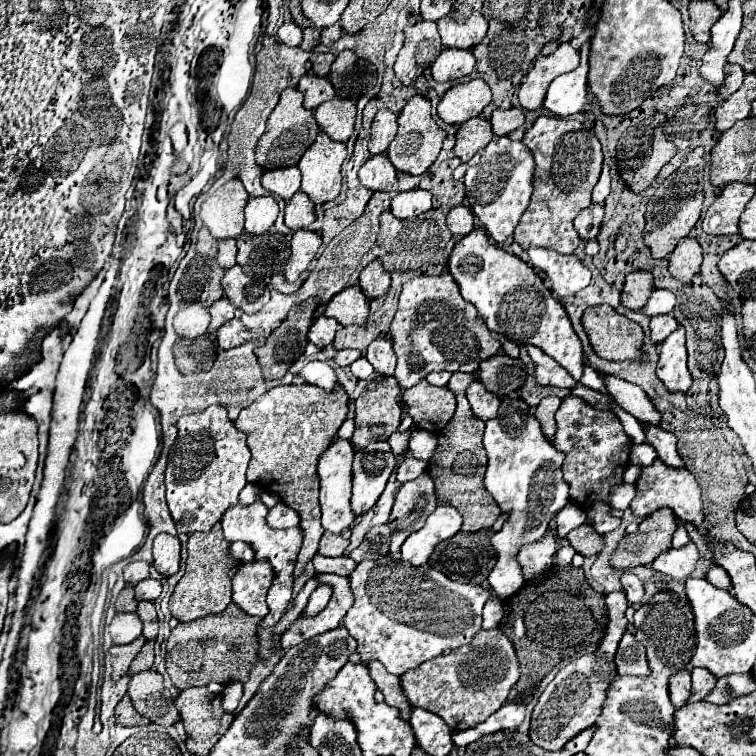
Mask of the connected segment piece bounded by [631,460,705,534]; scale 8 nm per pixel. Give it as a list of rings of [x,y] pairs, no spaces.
[[[655,460],[653,466],[643,468],[643,474],[639,476],[635,488],[637,488],[637,496],[631,504],[631,510],[637,516],[649,516],[659,508],[671,508],[679,520],[691,522],[701,534],[705,534],[705,522],[703,522],[705,512],[701,502],[701,488],[695,476],[687,468],[669,468],[661,460]]]

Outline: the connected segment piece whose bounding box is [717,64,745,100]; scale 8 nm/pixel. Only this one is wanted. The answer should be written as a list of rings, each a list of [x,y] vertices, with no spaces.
[[[727,64],[725,66],[725,82],[721,84],[721,88],[717,90],[717,94],[727,100],[733,92],[739,90],[739,86],[743,84],[743,78],[745,78],[745,72],[739,68],[739,66],[733,66],[733,64]]]

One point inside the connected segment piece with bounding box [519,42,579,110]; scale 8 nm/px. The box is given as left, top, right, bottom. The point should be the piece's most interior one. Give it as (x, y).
(545, 69)

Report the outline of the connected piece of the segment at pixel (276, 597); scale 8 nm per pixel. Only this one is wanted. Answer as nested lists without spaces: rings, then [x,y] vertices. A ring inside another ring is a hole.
[[[255,500],[253,504],[249,506],[243,506],[243,504],[235,504],[233,508],[227,508],[227,512],[223,514],[221,518],[221,526],[223,526],[223,532],[225,532],[225,538],[235,542],[235,540],[245,540],[253,546],[255,550],[255,560],[259,558],[269,558],[273,570],[275,570],[275,582],[273,586],[269,588],[269,594],[267,594],[267,604],[269,604],[269,614],[263,618],[263,624],[269,628],[269,626],[275,626],[283,612],[287,610],[289,602],[291,602],[291,590],[293,590],[293,568],[295,568],[295,560],[297,560],[297,554],[299,554],[299,548],[301,548],[301,540],[303,540],[303,534],[301,534],[301,528],[287,528],[287,530],[273,530],[267,526],[265,522],[265,516],[267,516],[267,506],[261,502],[261,500]]]

